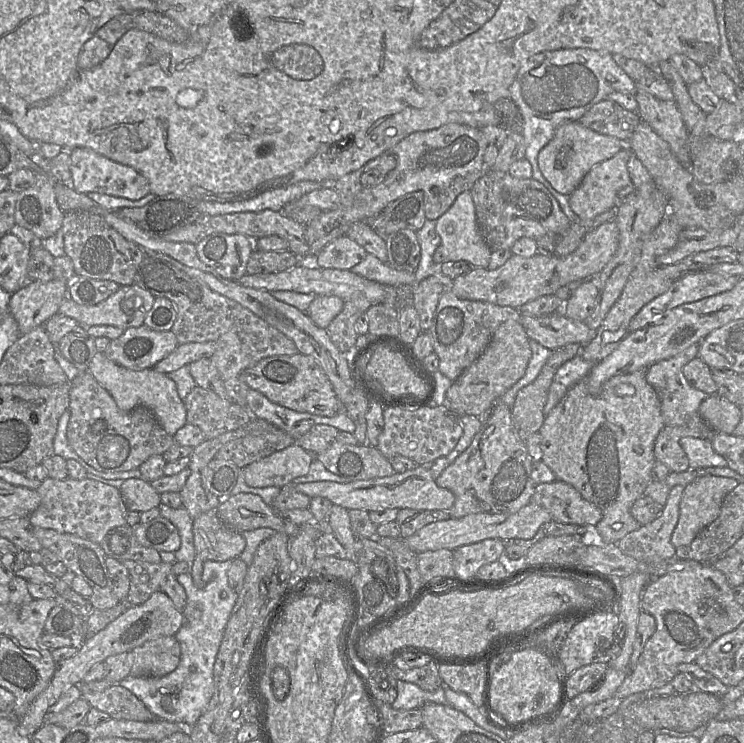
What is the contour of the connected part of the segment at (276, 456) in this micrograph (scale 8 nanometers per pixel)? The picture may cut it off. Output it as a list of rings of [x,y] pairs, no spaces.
[[[294,443],[293,445],[274,452],[268,457],[264,457],[256,462],[251,463],[250,465],[246,466],[244,468],[244,475],[245,475],[245,482],[248,486],[250,487],[256,487],[256,488],[264,488],[264,487],[283,487],[286,484],[291,483],[291,481],[297,477],[304,476],[309,472],[310,465],[313,461],[313,455],[318,455],[318,454],[313,454],[304,448],[302,448],[300,445],[297,443]]]

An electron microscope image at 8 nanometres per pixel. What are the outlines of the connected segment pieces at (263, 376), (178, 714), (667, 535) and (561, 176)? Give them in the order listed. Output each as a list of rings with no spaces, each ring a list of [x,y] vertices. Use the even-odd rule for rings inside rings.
[[[276,355],[258,361],[240,374],[240,379],[251,389],[265,395],[271,402],[297,412],[307,412],[324,417],[332,417],[343,411],[343,404],[337,397],[332,384],[309,355]]]
[[[235,559],[224,562],[208,560],[203,565],[204,589],[195,586],[191,573],[177,576],[184,587],[189,603],[196,604],[202,615],[198,622],[184,623],[175,638],[181,647],[178,667],[163,677],[135,677],[129,675],[119,685],[131,691],[156,718],[192,727],[204,713],[214,693],[214,664],[224,632],[238,595],[229,585],[228,571]]]
[[[674,486],[661,514],[651,523],[629,532],[617,542],[617,547],[627,556],[647,564],[664,563],[676,556],[671,535],[679,518],[680,500],[684,486]]]
[[[579,121],[565,122],[558,126],[553,138],[540,150],[538,167],[555,190],[570,195],[593,166],[613,157],[625,144],[616,137],[586,128]]]

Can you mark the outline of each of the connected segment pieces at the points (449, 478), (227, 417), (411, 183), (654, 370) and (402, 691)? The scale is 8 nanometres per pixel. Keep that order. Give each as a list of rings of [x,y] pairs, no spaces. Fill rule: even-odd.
[[[498,400],[483,419],[482,427],[474,436],[470,446],[436,479],[439,487],[450,490],[455,496],[453,507],[445,510],[449,512],[451,518],[461,518],[475,513],[516,513],[531,502],[537,485],[531,477],[533,460],[528,453],[526,443],[515,432],[511,408]]]
[[[198,385],[188,393],[184,404],[187,423],[199,427],[206,439],[235,430],[253,419],[247,408],[242,408]]]
[[[448,123],[436,129],[411,133],[360,169],[341,177],[333,183],[333,188],[340,196],[340,206],[336,210],[322,211],[305,226],[304,238],[310,258],[315,258],[330,242],[344,236],[354,223],[372,220],[388,204],[411,192],[424,193],[425,216],[428,220],[437,221],[460,193],[470,191],[482,177],[483,156],[488,145],[481,129]],[[389,155],[397,157],[396,167],[379,185],[363,186],[363,174],[377,167]]]
[[[693,344],[679,354],[658,361],[646,369],[646,380],[653,387],[660,400],[660,409],[666,426],[682,426],[696,414],[699,406],[709,395],[693,388],[685,379],[682,369],[693,358],[698,356],[699,344]]]
[[[397,680],[397,698],[390,706],[396,710],[411,710],[428,702],[448,705],[444,689],[440,686],[435,691],[425,691],[414,683]]]

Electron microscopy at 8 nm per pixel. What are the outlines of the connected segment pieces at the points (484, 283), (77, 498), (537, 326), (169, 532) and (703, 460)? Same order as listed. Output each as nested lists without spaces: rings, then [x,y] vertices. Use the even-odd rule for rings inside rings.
[[[615,220],[607,221],[596,228],[588,230],[580,245],[571,254],[564,257],[550,257],[539,253],[531,257],[511,255],[511,257],[499,268],[489,270],[488,268],[473,268],[470,272],[460,275],[448,282],[448,289],[458,298],[484,301],[499,306],[510,306],[520,308],[522,305],[544,295],[554,294],[559,289],[558,281],[565,276],[571,275],[590,253],[598,252],[598,245],[605,249],[607,263],[615,254],[614,249],[618,247],[619,231]]]
[[[67,477],[64,480],[46,478],[36,489],[41,502],[28,519],[31,527],[52,529],[60,533],[69,533],[80,538],[100,544],[105,535],[113,528],[127,525],[124,504],[118,488],[91,480]]]
[[[559,311],[544,316],[521,315],[519,322],[529,339],[537,341],[551,351],[573,343],[585,346],[596,336],[596,330],[590,329],[585,322],[570,319]]]
[[[161,515],[154,520],[134,527],[138,542],[159,552],[176,552],[181,547],[181,538],[176,526]]]
[[[686,436],[680,439],[679,444],[688,457],[691,469],[727,466],[725,458],[714,451],[710,439]]]

